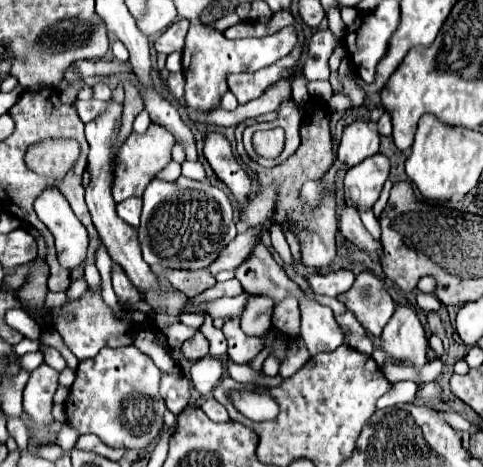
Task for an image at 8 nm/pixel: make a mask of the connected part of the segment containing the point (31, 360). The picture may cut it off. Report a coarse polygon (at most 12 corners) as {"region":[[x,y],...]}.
{"region":[[41,352],[21,356],[21,368],[33,372],[43,364]]}

